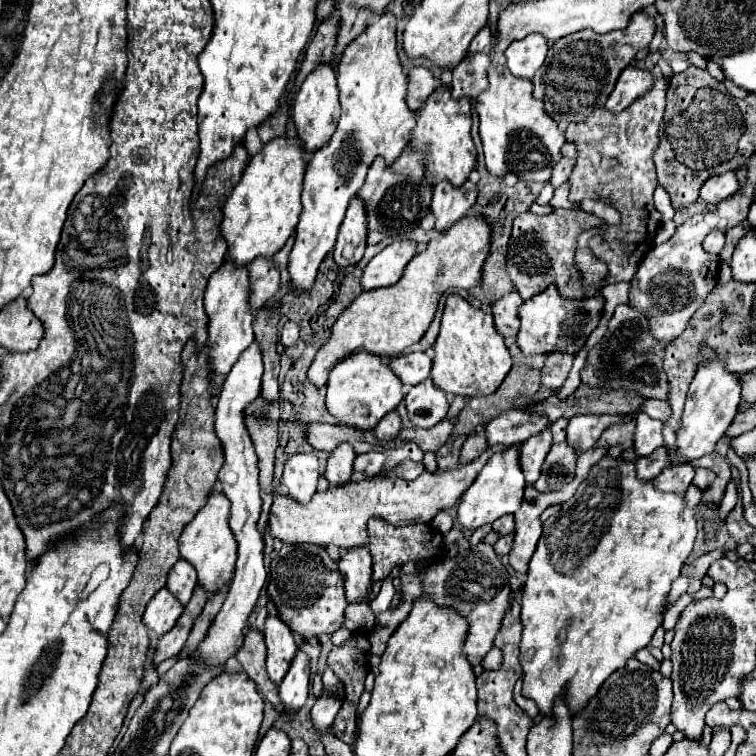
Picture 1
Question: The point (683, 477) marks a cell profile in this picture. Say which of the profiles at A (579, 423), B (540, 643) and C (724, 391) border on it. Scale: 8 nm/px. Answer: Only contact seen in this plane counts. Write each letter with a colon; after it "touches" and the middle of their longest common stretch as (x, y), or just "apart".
A: apart
B: touches (665, 491)
C: touches (680, 462)

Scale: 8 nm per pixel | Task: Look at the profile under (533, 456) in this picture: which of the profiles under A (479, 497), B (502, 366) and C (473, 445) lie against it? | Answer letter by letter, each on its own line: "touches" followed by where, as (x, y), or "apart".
A: touches (521, 465)
B: apart
C: apart

